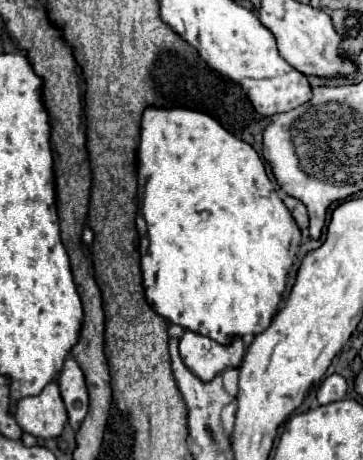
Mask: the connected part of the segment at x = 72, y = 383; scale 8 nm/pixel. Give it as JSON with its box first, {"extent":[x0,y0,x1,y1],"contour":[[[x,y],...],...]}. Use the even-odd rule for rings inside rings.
{"extent":[57,357,87,429],"contour":[[[73,357],[65,359],[65,365],[59,373],[57,385],[61,389],[61,397],[69,415],[69,425],[73,429],[77,429],[83,421],[83,417],[87,415],[87,387],[85,387],[85,377],[83,371],[79,369],[77,361]]]}

